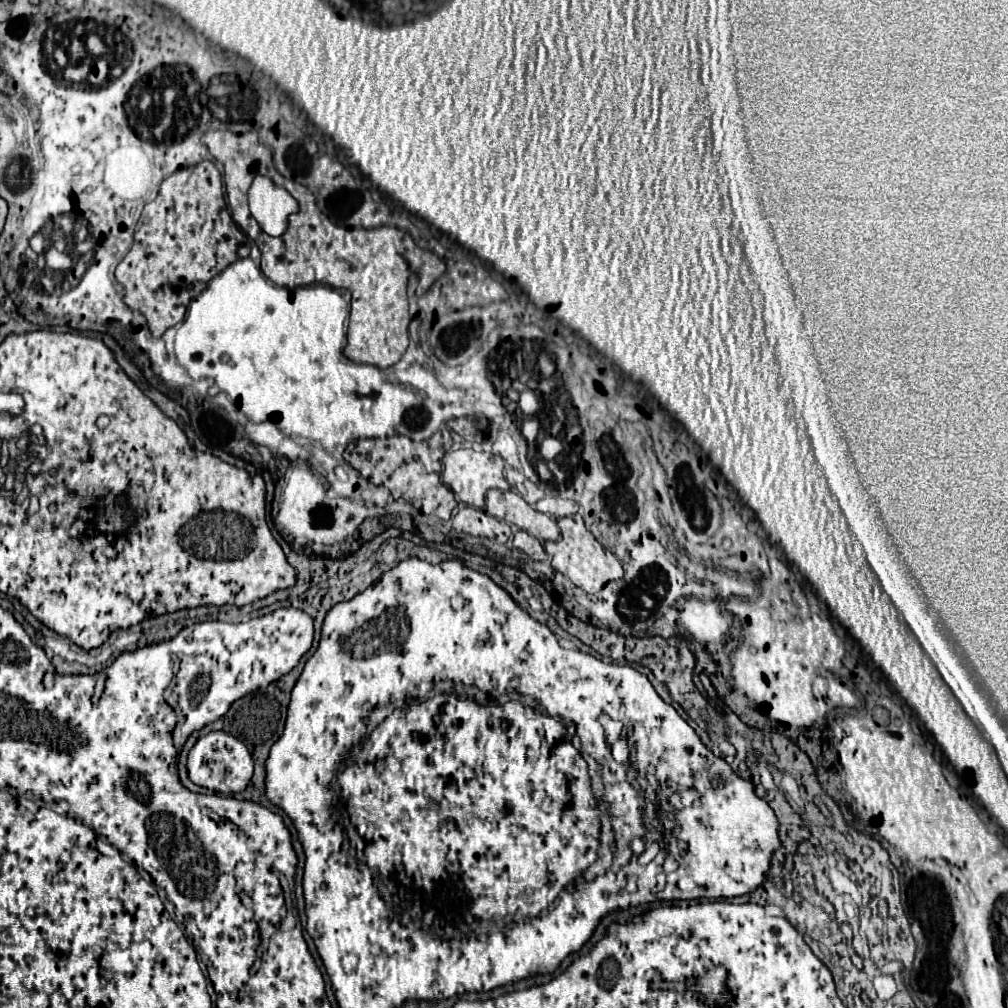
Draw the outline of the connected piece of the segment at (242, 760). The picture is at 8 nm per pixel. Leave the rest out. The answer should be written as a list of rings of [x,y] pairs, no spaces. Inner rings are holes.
[[[210,732],[198,738],[198,742],[192,746],[192,750],[188,752],[186,768],[194,784],[204,786],[214,792],[222,792],[222,794],[238,794],[250,782],[254,764],[252,764],[252,756],[248,748],[238,738],[226,732]]]

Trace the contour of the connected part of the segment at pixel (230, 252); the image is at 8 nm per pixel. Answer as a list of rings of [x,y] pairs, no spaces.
[[[204,160],[196,166],[174,172],[162,182],[158,196],[142,210],[140,224],[134,234],[134,246],[118,264],[116,280],[124,288],[126,306],[134,312],[140,312],[146,318],[150,334],[154,338],[160,338],[168,328],[172,328],[184,318],[188,304],[206,288],[210,278],[222,272],[228,264],[246,258],[248,254],[250,238],[232,222],[226,210],[220,172],[214,162]]]

